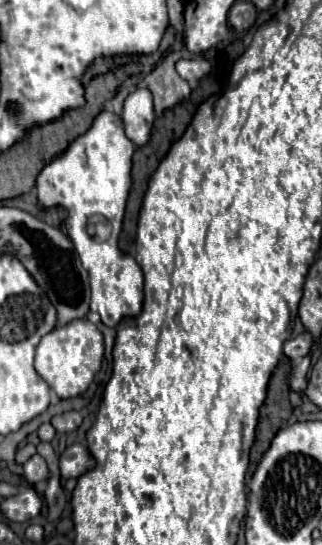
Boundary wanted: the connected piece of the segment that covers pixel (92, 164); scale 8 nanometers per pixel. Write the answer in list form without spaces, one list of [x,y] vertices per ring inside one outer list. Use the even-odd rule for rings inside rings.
[[[107,109],[99,111],[91,127],[79,135],[61,155],[47,163],[37,179],[39,209],[63,207],[65,221],[59,229],[73,241],[91,283],[91,311],[99,313],[107,327],[115,327],[123,317],[135,317],[143,303],[143,273],[131,255],[119,249],[119,233],[125,213],[125,203],[131,187],[131,157],[135,145],[125,137],[123,121]],[[101,215],[107,225],[107,235],[93,233],[91,219]]]

